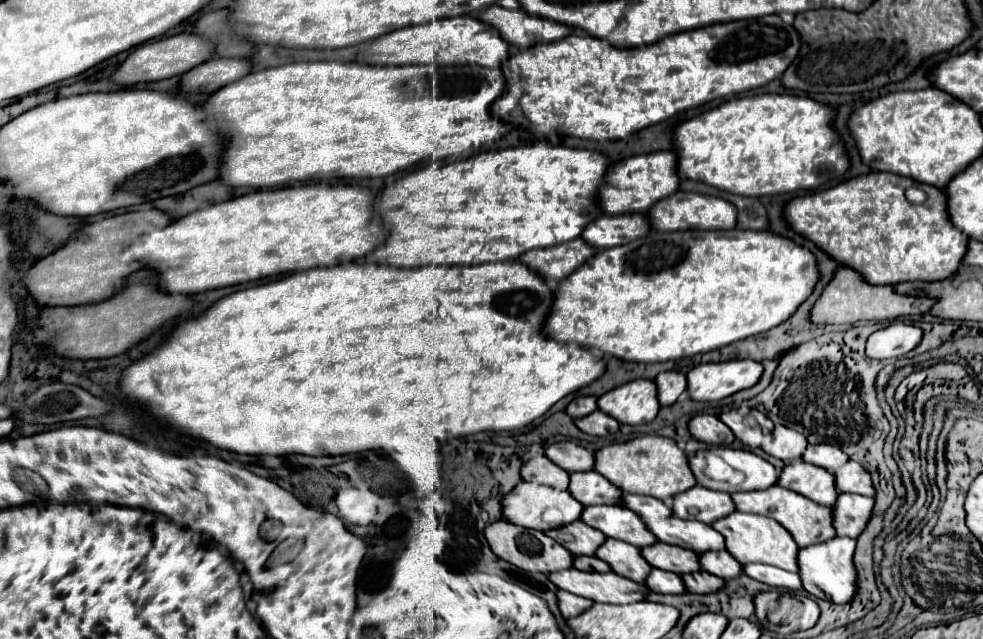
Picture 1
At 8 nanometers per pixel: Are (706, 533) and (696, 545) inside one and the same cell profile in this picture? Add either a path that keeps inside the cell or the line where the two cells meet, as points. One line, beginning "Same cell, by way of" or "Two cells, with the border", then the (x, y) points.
Same cell, by way of (701, 539)

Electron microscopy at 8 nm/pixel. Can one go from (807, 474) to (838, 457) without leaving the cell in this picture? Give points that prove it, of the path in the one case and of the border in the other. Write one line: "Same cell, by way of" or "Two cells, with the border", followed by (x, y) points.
Two cells, with the border (800, 458), (805, 463), (810, 463), (811, 465), (824, 467), (827, 471), (830, 471), (832, 474), (834, 474)

